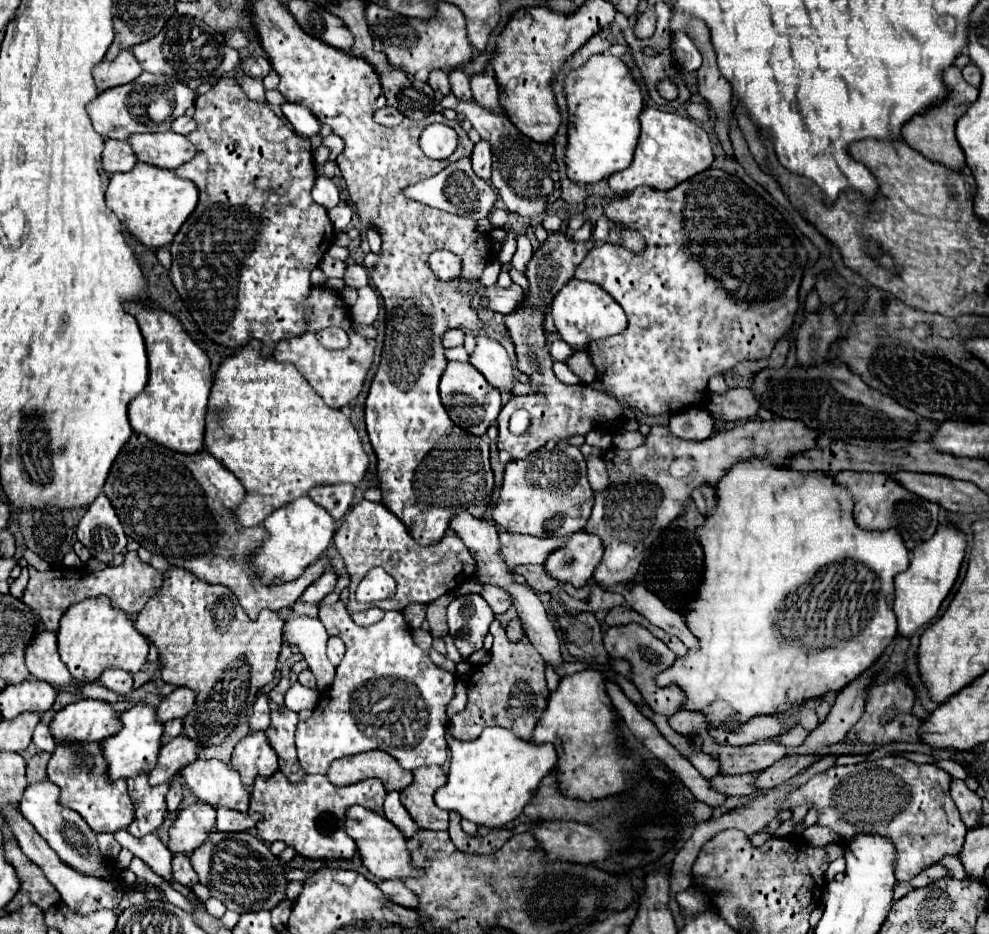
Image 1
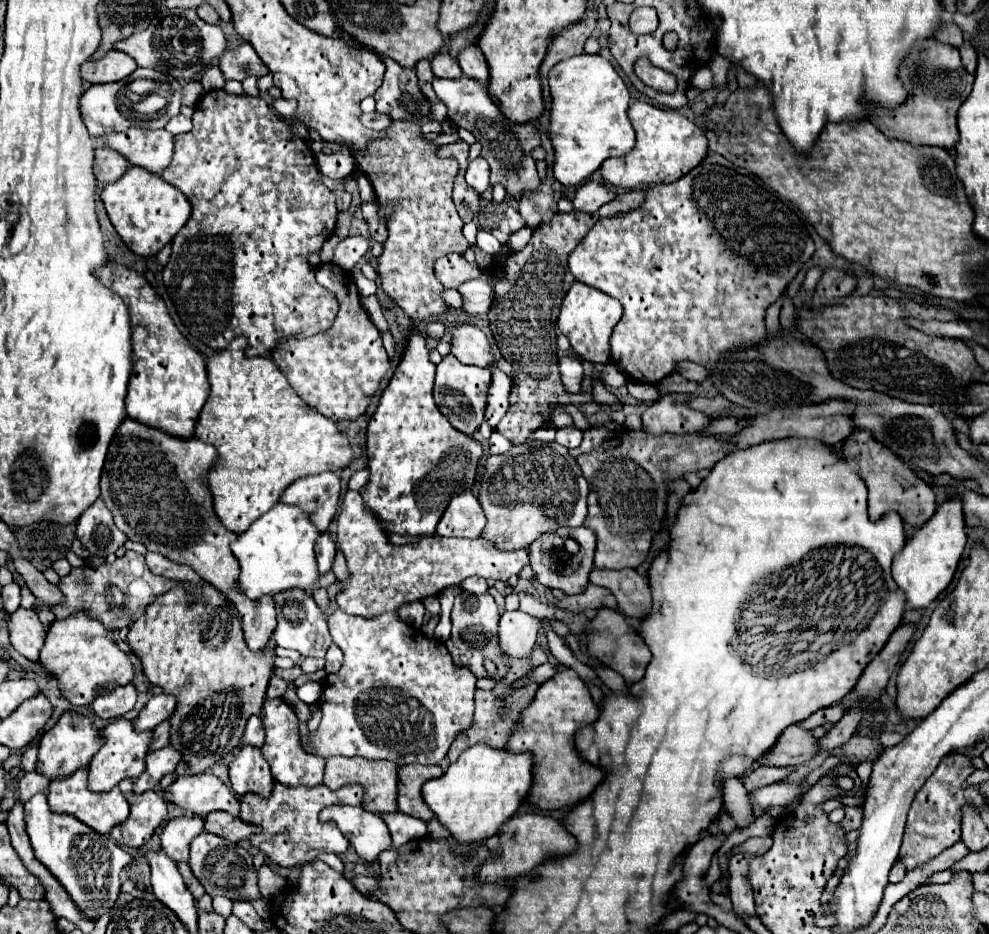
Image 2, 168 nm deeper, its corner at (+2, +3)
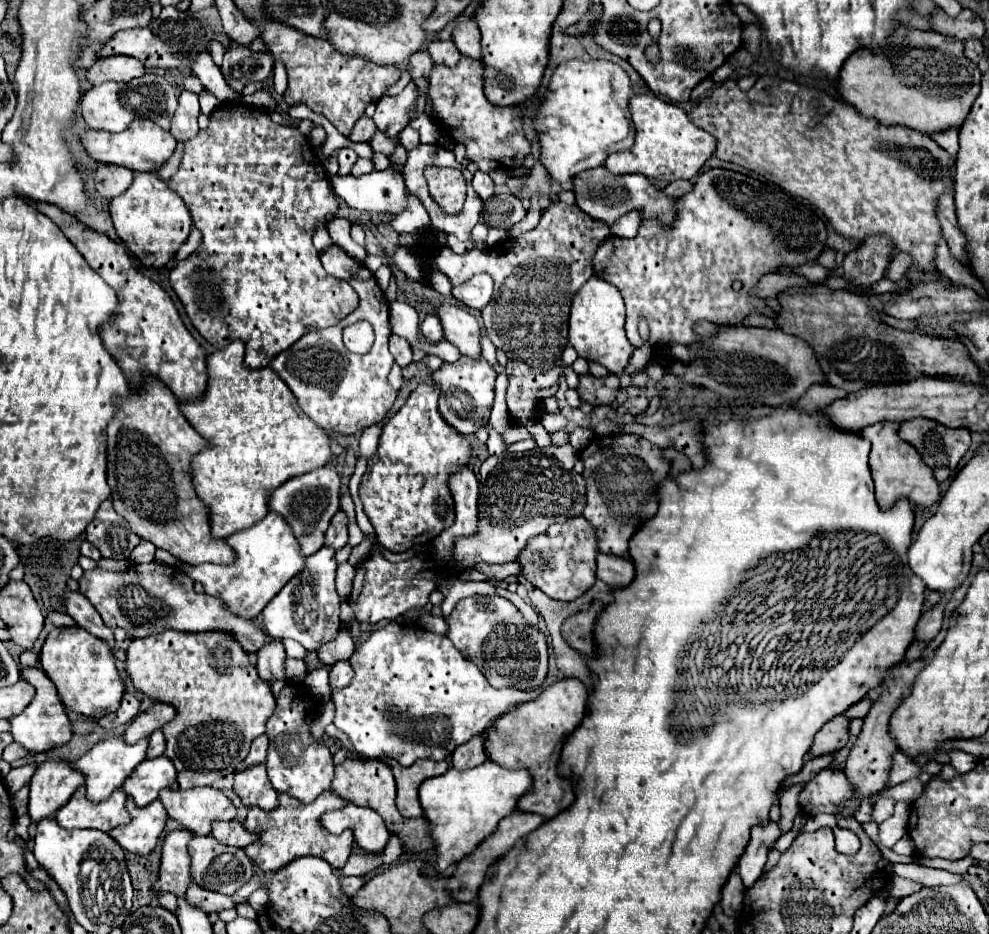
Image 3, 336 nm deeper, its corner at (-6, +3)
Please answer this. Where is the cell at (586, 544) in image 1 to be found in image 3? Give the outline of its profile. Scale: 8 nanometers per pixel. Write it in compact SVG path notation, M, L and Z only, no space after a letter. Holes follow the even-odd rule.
M578 516L566 520L564 524L550 526L546 534L540 534L540 538L532 538L520 552L518 560L522 564L522 576L534 588L540 588L554 600L576 600L596 582L596 554L596 530L586 522L584 516Z

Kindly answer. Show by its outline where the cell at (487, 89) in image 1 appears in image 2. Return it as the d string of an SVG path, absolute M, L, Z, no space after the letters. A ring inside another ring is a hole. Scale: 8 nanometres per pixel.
M468 46L458 54L458 64L462 68L464 74L488 84L488 64L486 58L482 54L482 50L478 46Z

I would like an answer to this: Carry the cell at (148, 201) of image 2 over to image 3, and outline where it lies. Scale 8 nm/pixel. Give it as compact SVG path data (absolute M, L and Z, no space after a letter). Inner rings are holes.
M134 172L132 186L124 194L110 200L110 214L118 236L148 268L162 268L176 254L192 228L192 216L188 214L184 200L152 172Z

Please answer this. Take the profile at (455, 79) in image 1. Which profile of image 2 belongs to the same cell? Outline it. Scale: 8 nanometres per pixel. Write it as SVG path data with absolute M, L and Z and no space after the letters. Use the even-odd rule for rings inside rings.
M442 52L442 54L436 54L432 60L432 70L436 76L440 78L460 78L462 70L458 66L458 62L448 54L448 52Z

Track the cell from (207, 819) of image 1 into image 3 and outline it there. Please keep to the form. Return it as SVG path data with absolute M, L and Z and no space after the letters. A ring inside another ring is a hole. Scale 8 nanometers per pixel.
M172 830L162 846L162 870L154 890L168 890L176 896L184 896L190 882L190 854L188 842L192 840L190 830Z

